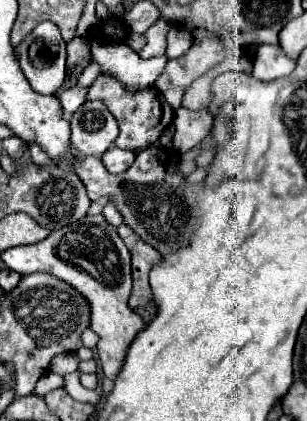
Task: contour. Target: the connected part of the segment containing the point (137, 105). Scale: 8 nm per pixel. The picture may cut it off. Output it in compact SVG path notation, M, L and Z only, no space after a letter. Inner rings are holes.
M99 75L89 87L89 99L101 99L119 121L119 137L115 139L115 145L121 149L145 149L147 145L157 141L159 135L173 123L173 109L169 103L165 103L163 95L155 87L149 87L149 91L131 93L125 91L125 87L117 83L117 79L109 79L109 75Z

